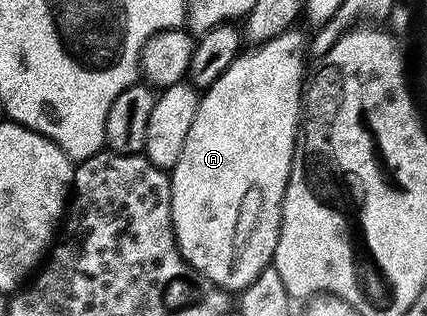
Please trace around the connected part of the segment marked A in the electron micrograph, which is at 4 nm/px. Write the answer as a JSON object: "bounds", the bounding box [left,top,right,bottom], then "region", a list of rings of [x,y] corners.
{"bounds":[169,29,307,293],"region":[[[290,29],[279,33],[271,41],[256,44],[252,49],[249,49],[249,52],[246,50],[244,53],[238,54],[231,66],[200,96],[195,121],[191,121],[191,129],[187,129],[187,141],[183,141],[183,153],[179,153],[179,161],[171,168],[169,188],[171,189],[173,232],[177,238],[177,247],[181,250],[181,256],[209,282],[229,293],[240,293],[247,285],[251,285],[251,281],[255,281],[255,277],[259,277],[262,269],[270,266],[273,261],[273,254],[281,232],[283,197],[291,173],[291,161],[293,160],[293,150],[297,144],[297,132],[303,106],[303,84],[307,79],[307,67],[305,71],[306,47],[306,36],[301,36],[297,29]]]}

